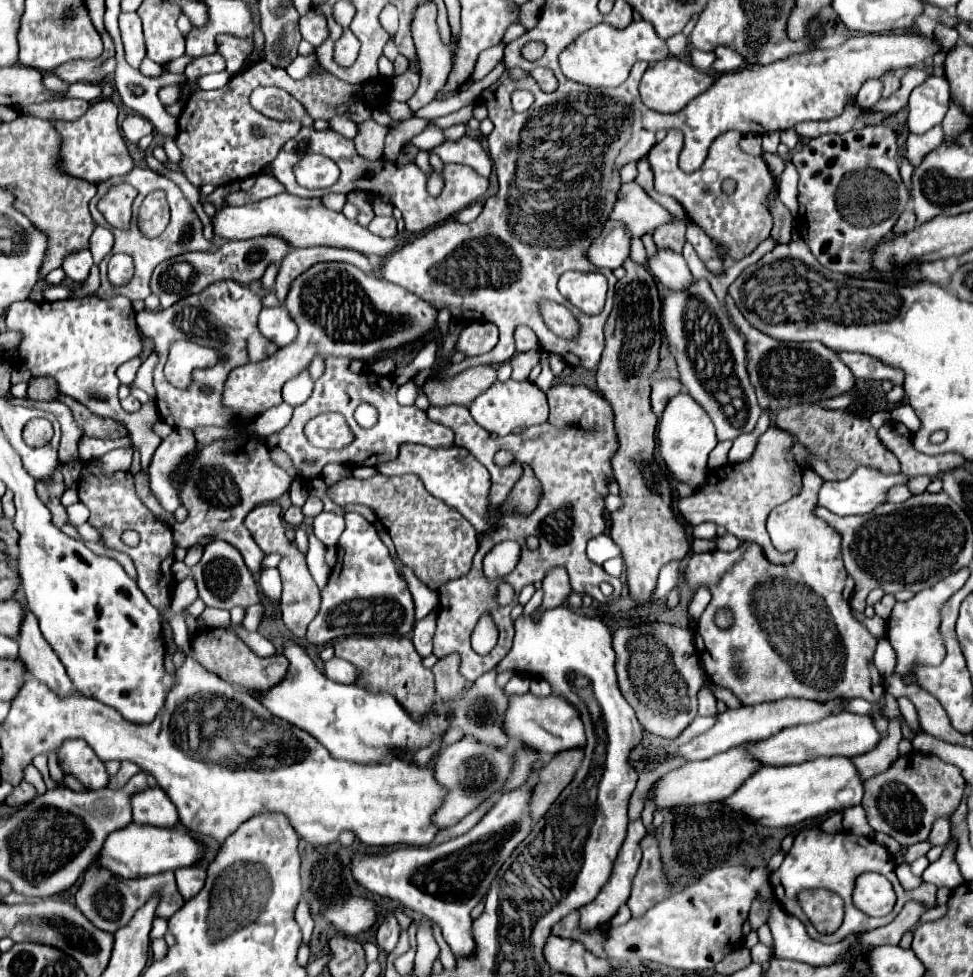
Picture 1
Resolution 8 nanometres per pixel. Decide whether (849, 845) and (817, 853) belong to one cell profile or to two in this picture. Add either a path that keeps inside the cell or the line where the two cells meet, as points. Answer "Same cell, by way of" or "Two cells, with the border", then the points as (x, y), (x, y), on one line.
Same cell, by way of (845, 838)

